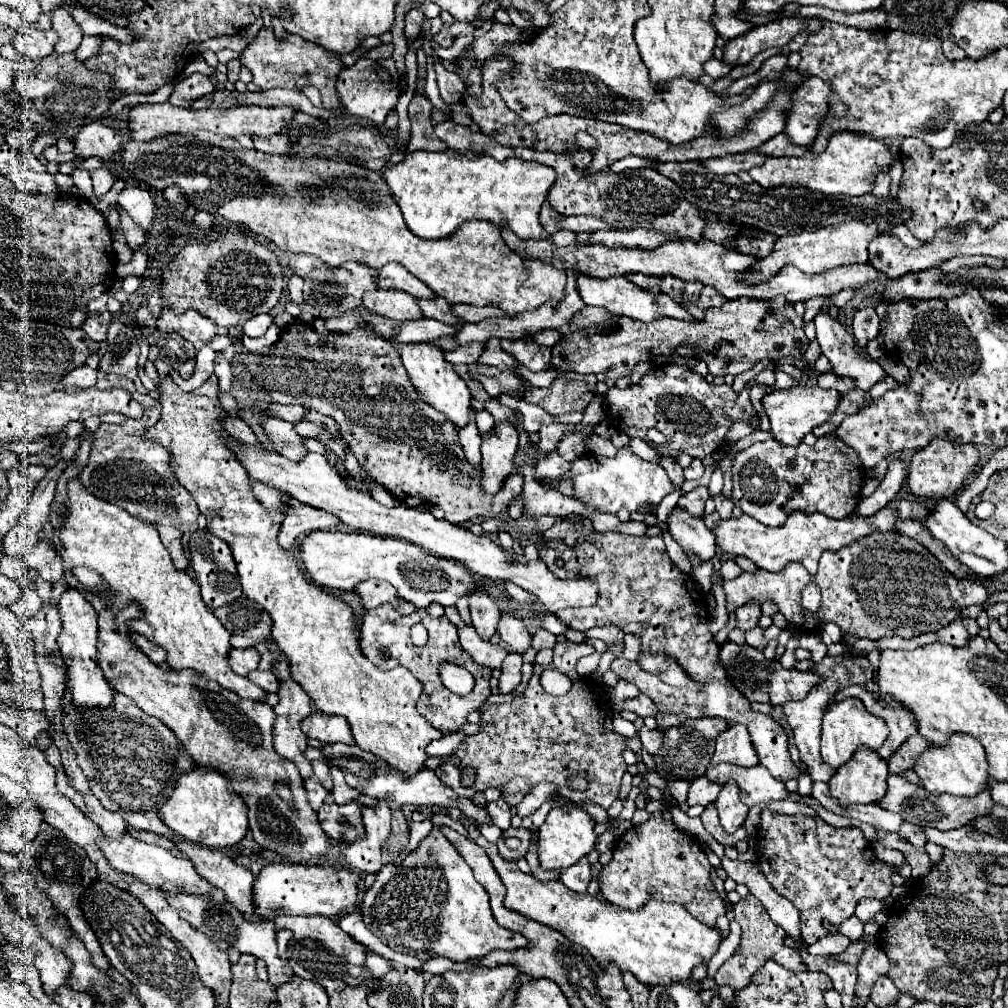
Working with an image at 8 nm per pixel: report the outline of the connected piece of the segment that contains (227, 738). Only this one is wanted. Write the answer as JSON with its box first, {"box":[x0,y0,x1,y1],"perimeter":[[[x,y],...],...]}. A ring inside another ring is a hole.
{"box":[97,604,333,864],"perimeter":[[[129,604],[121,612],[105,610],[99,614],[99,644],[97,644],[99,666],[105,672],[107,682],[111,682],[113,690],[129,696],[143,712],[147,712],[147,714],[159,718],[163,724],[167,724],[179,738],[183,750],[193,758],[193,762],[197,766],[211,766],[231,780],[235,792],[249,806],[249,830],[257,844],[273,850],[275,854],[283,856],[283,858],[289,858],[295,864],[325,862],[333,846],[317,820],[317,812],[309,804],[299,770],[291,760],[285,760],[273,748],[273,724],[275,724],[273,708],[267,702],[245,700],[245,698],[237,696],[235,692],[221,688],[221,684],[215,684],[213,680],[205,680],[203,676],[199,676],[193,670],[163,672],[159,666],[149,662],[145,658],[145,654],[141,650],[137,650],[133,646],[133,642],[129,640],[129,628],[125,626],[125,622],[131,618],[139,618],[139,616],[141,616],[141,610],[137,604]],[[281,784],[287,784],[289,790],[293,792],[293,806],[287,806],[287,802],[281,800],[281,796],[277,796],[277,788]]]}

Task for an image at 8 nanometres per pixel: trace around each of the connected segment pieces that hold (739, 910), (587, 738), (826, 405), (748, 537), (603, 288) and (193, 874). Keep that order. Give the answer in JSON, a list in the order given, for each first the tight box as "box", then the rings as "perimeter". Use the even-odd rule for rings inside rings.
[{"box":[715,894,805,990],"perimeter":[[[749,894],[749,896],[742,898],[733,906],[733,911],[734,919],[737,920],[737,922],[741,924],[741,928],[743,928],[741,946],[739,946],[739,952],[733,954],[733,956],[717,970],[715,982],[717,982],[719,986],[727,984],[727,986],[731,986],[733,990],[745,988],[745,986],[749,984],[751,976],[753,976],[767,960],[777,960],[777,964],[781,964],[781,966],[785,966],[787,970],[793,970],[793,972],[795,972],[795,970],[805,970],[805,966],[803,966],[799,954],[797,954],[793,948],[789,948],[789,946],[783,944],[785,930],[771,922],[767,910],[763,908],[763,905],[755,896]]]},{"box":[457,640,627,810],"perimeter":[[[569,640],[557,642],[553,648],[553,662],[547,668],[567,672],[573,682],[573,688],[563,696],[551,696],[543,692],[539,686],[539,674],[545,670],[535,664],[533,676],[525,692],[507,704],[483,706],[483,720],[487,720],[487,728],[483,728],[475,736],[467,736],[457,750],[457,756],[463,760],[463,766],[473,766],[475,782],[471,788],[463,792],[463,796],[471,796],[477,790],[487,790],[489,786],[499,788],[507,794],[509,806],[517,806],[523,796],[539,782],[553,782],[559,788],[561,796],[567,796],[573,802],[591,800],[605,810],[617,800],[621,788],[621,776],[627,770],[627,764],[621,760],[621,752],[627,748],[625,738],[617,734],[611,726],[611,704],[607,690],[597,682],[587,684],[575,672],[575,664],[581,656],[593,654],[595,648],[591,644],[575,644]],[[573,774],[587,774],[589,788],[585,792],[569,788],[569,778]]]},{"box":[763,386,841,446],"perimeter":[[[795,386],[791,390],[773,390],[763,398],[765,414],[771,420],[771,432],[779,444],[799,446],[803,436],[813,428],[825,424],[837,410],[841,394],[837,390],[823,390],[819,386]]]},{"box":[703,500,929,576],"perimeter":[[[893,500],[881,512],[877,512],[875,516],[867,516],[867,518],[853,514],[845,520],[833,520],[825,514],[807,516],[807,514],[801,514],[801,512],[793,512],[789,516],[789,520],[783,524],[783,528],[763,526],[759,520],[749,518],[745,514],[741,518],[721,520],[721,516],[717,512],[713,512],[713,514],[707,514],[703,518],[703,522],[717,536],[717,544],[721,546],[721,550],[735,554],[735,556],[745,556],[757,568],[763,568],[763,570],[769,570],[769,572],[779,572],[789,562],[799,562],[813,576],[817,572],[817,562],[819,562],[819,558],[825,550],[841,550],[843,546],[849,546],[851,542],[857,542],[859,538],[863,538],[867,534],[897,532],[897,522],[901,522],[901,520],[923,522],[925,516],[929,516],[927,506],[923,506],[919,502],[911,502],[911,500]]]},{"box":[577,276,695,322],"perimeter":[[[577,276],[577,290],[581,294],[581,298],[585,300],[585,304],[589,306],[603,306],[607,308],[611,314],[615,316],[627,316],[627,318],[635,318],[641,322],[649,322],[649,320],[659,320],[663,316],[669,318],[677,318],[677,320],[695,320],[687,308],[683,308],[681,304],[673,302],[669,296],[665,294],[653,294],[653,292],[645,292],[643,288],[637,288],[631,280],[627,280],[625,276],[613,276],[613,278],[605,278],[605,280],[597,280],[591,276]]]},{"box":[101,832,209,894],"perimeter":[[[125,832],[121,838],[101,836],[101,852],[105,852],[105,858],[109,860],[109,864],[113,868],[131,874],[137,880],[141,880],[153,888],[169,890],[173,894],[177,894],[177,892],[209,894],[209,884],[205,880],[201,880],[201,876],[197,876],[197,870],[189,858],[177,858],[171,852],[167,852],[155,844],[147,844],[147,842],[133,838],[129,832]]]}]

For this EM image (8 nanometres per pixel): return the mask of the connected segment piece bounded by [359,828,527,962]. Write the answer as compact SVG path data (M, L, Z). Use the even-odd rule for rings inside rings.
M433 828L405 862L387 862L373 886L363 894L363 924L391 950L419 960L443 956L451 962L483 958L491 950L515 950L527 946L527 938L501 928L491 912L489 896L475 880L457 848Z

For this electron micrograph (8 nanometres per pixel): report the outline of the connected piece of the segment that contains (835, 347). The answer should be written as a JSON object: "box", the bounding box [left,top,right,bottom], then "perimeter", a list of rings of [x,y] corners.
{"box":[813,312,885,392],"perimeter":[[[819,312],[813,322],[821,352],[829,358],[829,362],[833,364],[833,372],[837,376],[855,378],[857,388],[865,392],[875,382],[885,378],[885,370],[877,362],[865,358],[863,354],[857,354],[855,340],[839,322],[839,318],[831,316],[829,312]]]}

